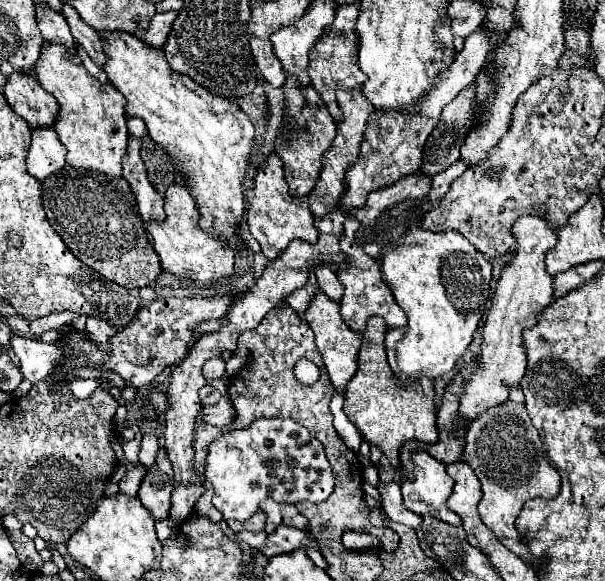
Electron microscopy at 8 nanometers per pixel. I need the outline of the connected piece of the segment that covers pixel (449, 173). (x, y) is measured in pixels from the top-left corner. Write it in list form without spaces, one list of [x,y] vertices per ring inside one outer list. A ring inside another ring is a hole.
[[[457,160],[453,166],[449,166],[447,170],[439,172],[433,176],[433,182],[431,182],[431,194],[429,194],[429,202],[439,202],[439,198],[443,198],[443,194],[447,194],[449,190],[449,184],[459,178],[463,172],[467,170],[467,164],[463,160]]]

